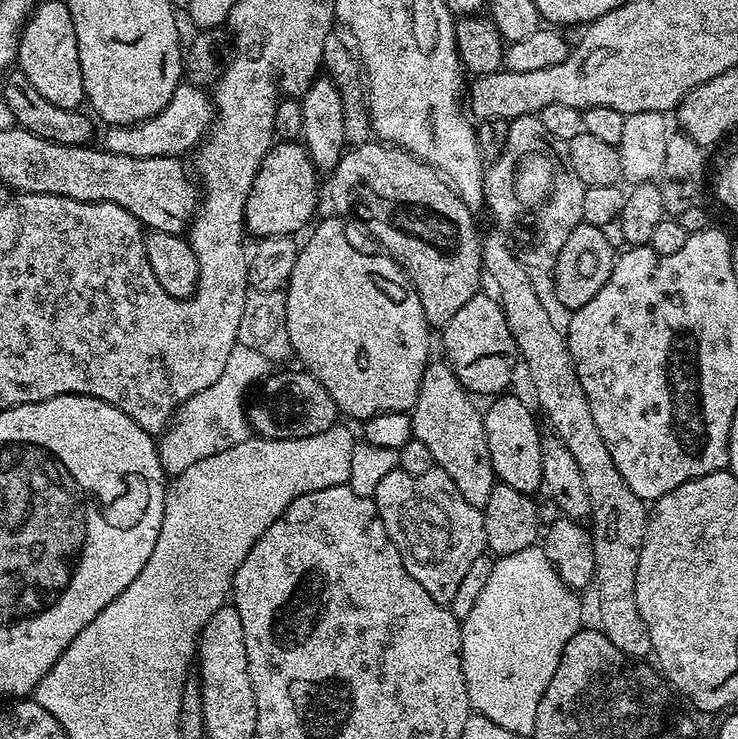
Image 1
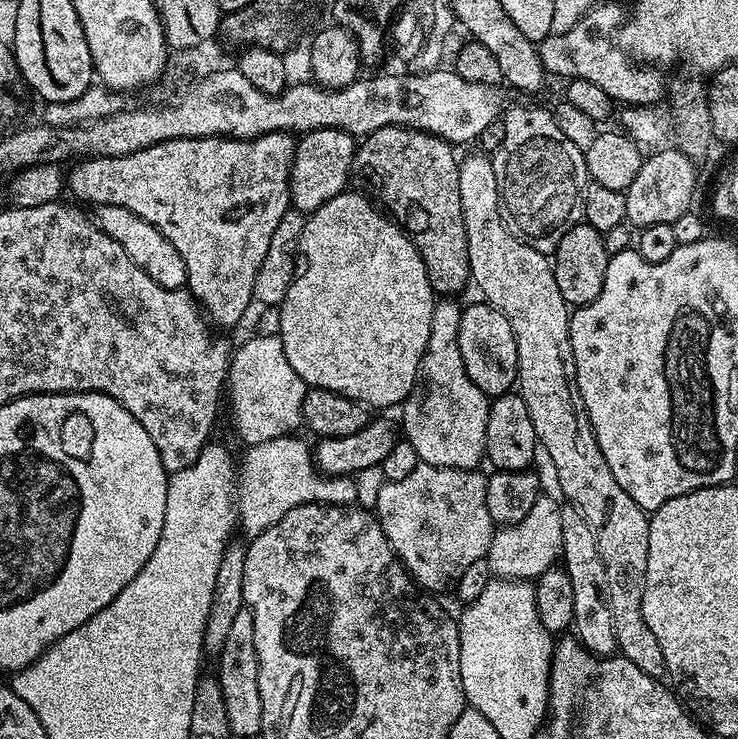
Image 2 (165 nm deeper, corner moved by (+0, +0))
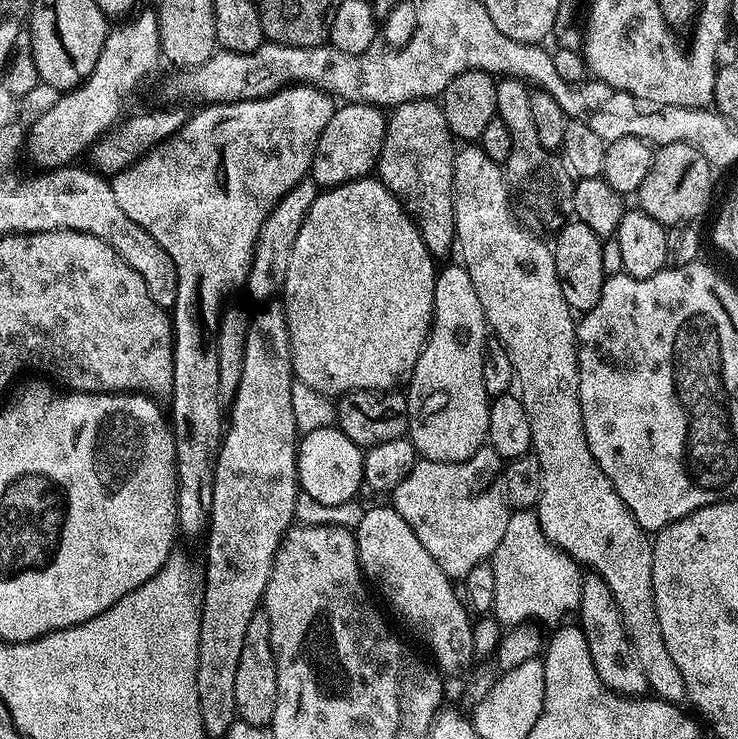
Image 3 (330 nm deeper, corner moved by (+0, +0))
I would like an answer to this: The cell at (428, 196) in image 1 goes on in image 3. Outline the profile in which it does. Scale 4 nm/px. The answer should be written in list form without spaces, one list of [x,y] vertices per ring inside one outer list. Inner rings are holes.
[[[435,99],[411,100],[391,109],[387,121],[380,160],[374,169],[375,175],[404,205],[404,209],[408,211],[412,221],[415,222],[416,229],[422,234],[422,242],[426,242],[428,251],[432,253],[433,257],[441,258],[440,256],[446,255],[448,251],[453,251],[456,242],[452,175],[454,174],[454,158],[458,148],[454,143],[450,126],[446,126],[446,114],[443,107]]]

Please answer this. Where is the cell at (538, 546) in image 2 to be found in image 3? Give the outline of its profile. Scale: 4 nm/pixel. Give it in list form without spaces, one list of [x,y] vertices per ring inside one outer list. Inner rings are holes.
[[[516,510],[509,515],[502,542],[498,542],[498,550],[494,550],[490,563],[494,570],[492,612],[497,624],[515,626],[539,622],[556,626],[579,609],[581,565],[542,534],[535,511]]]

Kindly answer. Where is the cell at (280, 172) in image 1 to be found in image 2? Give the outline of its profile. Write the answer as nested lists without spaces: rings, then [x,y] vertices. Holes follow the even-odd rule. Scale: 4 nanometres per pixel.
[[[319,128],[303,133],[296,141],[296,153],[292,163],[291,207],[297,212],[310,214],[318,210],[318,206],[330,202],[330,198],[345,191],[349,187],[348,180],[352,176],[352,163],[357,147],[357,137],[337,128]]]

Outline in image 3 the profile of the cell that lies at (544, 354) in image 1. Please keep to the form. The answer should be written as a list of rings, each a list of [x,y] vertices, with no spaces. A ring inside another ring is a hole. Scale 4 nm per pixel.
[[[464,146],[457,151],[452,179],[455,247],[458,252],[460,248],[459,259],[470,274],[470,282],[474,282],[474,290],[478,290],[478,302],[482,302],[484,319],[491,335],[493,332],[496,335],[493,337],[508,351],[516,371],[514,380],[518,388],[520,384],[518,395],[530,418],[531,451],[538,458],[542,470],[542,490],[534,509],[542,534],[546,534],[554,546],[565,549],[573,560],[584,566],[589,564],[592,567],[589,569],[603,578],[606,586],[610,586],[610,594],[614,594],[614,602],[618,602],[628,636],[642,662],[642,670],[646,670],[649,689],[669,704],[687,701],[686,681],[682,679],[674,658],[670,658],[670,650],[666,650],[666,642],[662,642],[662,630],[658,626],[652,585],[652,540],[649,533],[638,526],[634,514],[630,514],[622,498],[618,498],[610,478],[602,474],[602,466],[594,462],[594,454],[590,454],[590,446],[586,442],[580,405],[580,371],[576,361],[577,321],[566,298],[562,298],[562,286],[558,282],[551,247],[547,243],[544,245],[540,241],[543,239],[534,234],[531,228],[525,228],[518,219],[505,169],[480,146]]]

